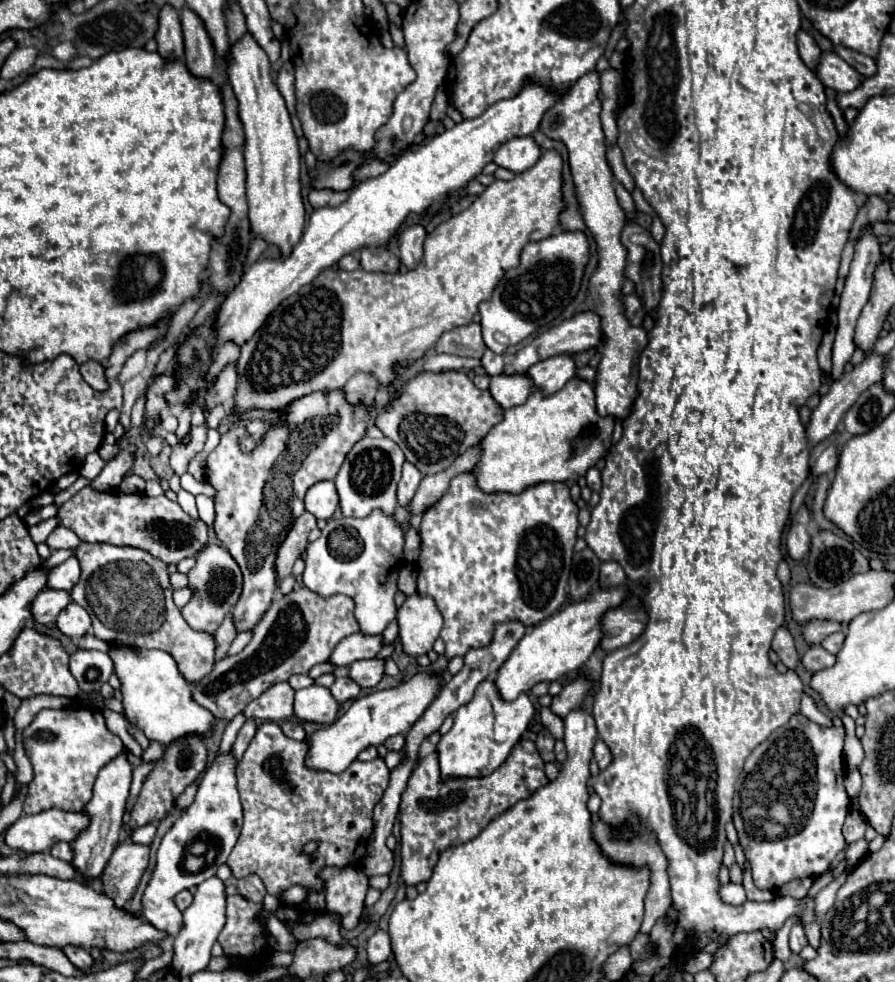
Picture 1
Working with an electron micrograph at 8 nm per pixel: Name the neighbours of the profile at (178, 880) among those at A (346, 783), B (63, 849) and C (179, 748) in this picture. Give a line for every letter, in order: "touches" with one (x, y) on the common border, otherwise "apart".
A: touches (242, 811)
B: apart
C: touches (201, 774)

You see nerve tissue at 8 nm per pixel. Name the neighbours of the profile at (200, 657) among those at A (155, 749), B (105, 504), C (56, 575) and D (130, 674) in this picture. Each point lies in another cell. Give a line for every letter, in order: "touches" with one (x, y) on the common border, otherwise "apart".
A: apart
B: touches (113, 545)
C: touches (79, 572)
D: touches (158, 649)

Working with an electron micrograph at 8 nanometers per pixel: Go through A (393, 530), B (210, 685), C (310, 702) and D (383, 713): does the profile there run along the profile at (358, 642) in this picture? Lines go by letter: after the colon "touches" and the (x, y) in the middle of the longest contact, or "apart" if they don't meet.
A: touches (368, 635)
B: touches (339, 642)
C: apart
D: apart

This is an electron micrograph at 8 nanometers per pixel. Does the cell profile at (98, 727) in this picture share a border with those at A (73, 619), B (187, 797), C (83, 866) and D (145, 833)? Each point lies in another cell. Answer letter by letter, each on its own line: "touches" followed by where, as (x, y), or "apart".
A: apart
B: apart
C: touches (97, 776)
D: apart

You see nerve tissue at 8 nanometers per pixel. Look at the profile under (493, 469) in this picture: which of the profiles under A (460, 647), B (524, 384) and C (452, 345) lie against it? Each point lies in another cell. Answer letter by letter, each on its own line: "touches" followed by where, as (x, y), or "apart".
A: touches (513, 493)
B: touches (520, 403)
C: apart

